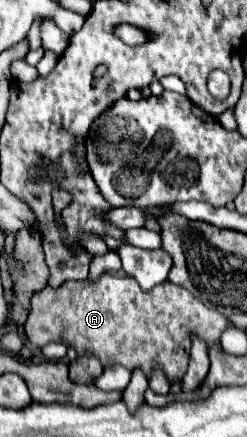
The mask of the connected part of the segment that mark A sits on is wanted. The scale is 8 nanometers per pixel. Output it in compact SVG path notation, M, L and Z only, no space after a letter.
M104 274L98 280L70 280L60 288L46 286L32 296L32 306L24 332L34 346L62 342L78 354L92 352L106 364L122 364L128 370L140 368L150 376L152 368L162 368L176 382L188 366L188 334L200 334L212 346L230 322L216 310L204 306L188 290L162 282L144 292L130 276Z

